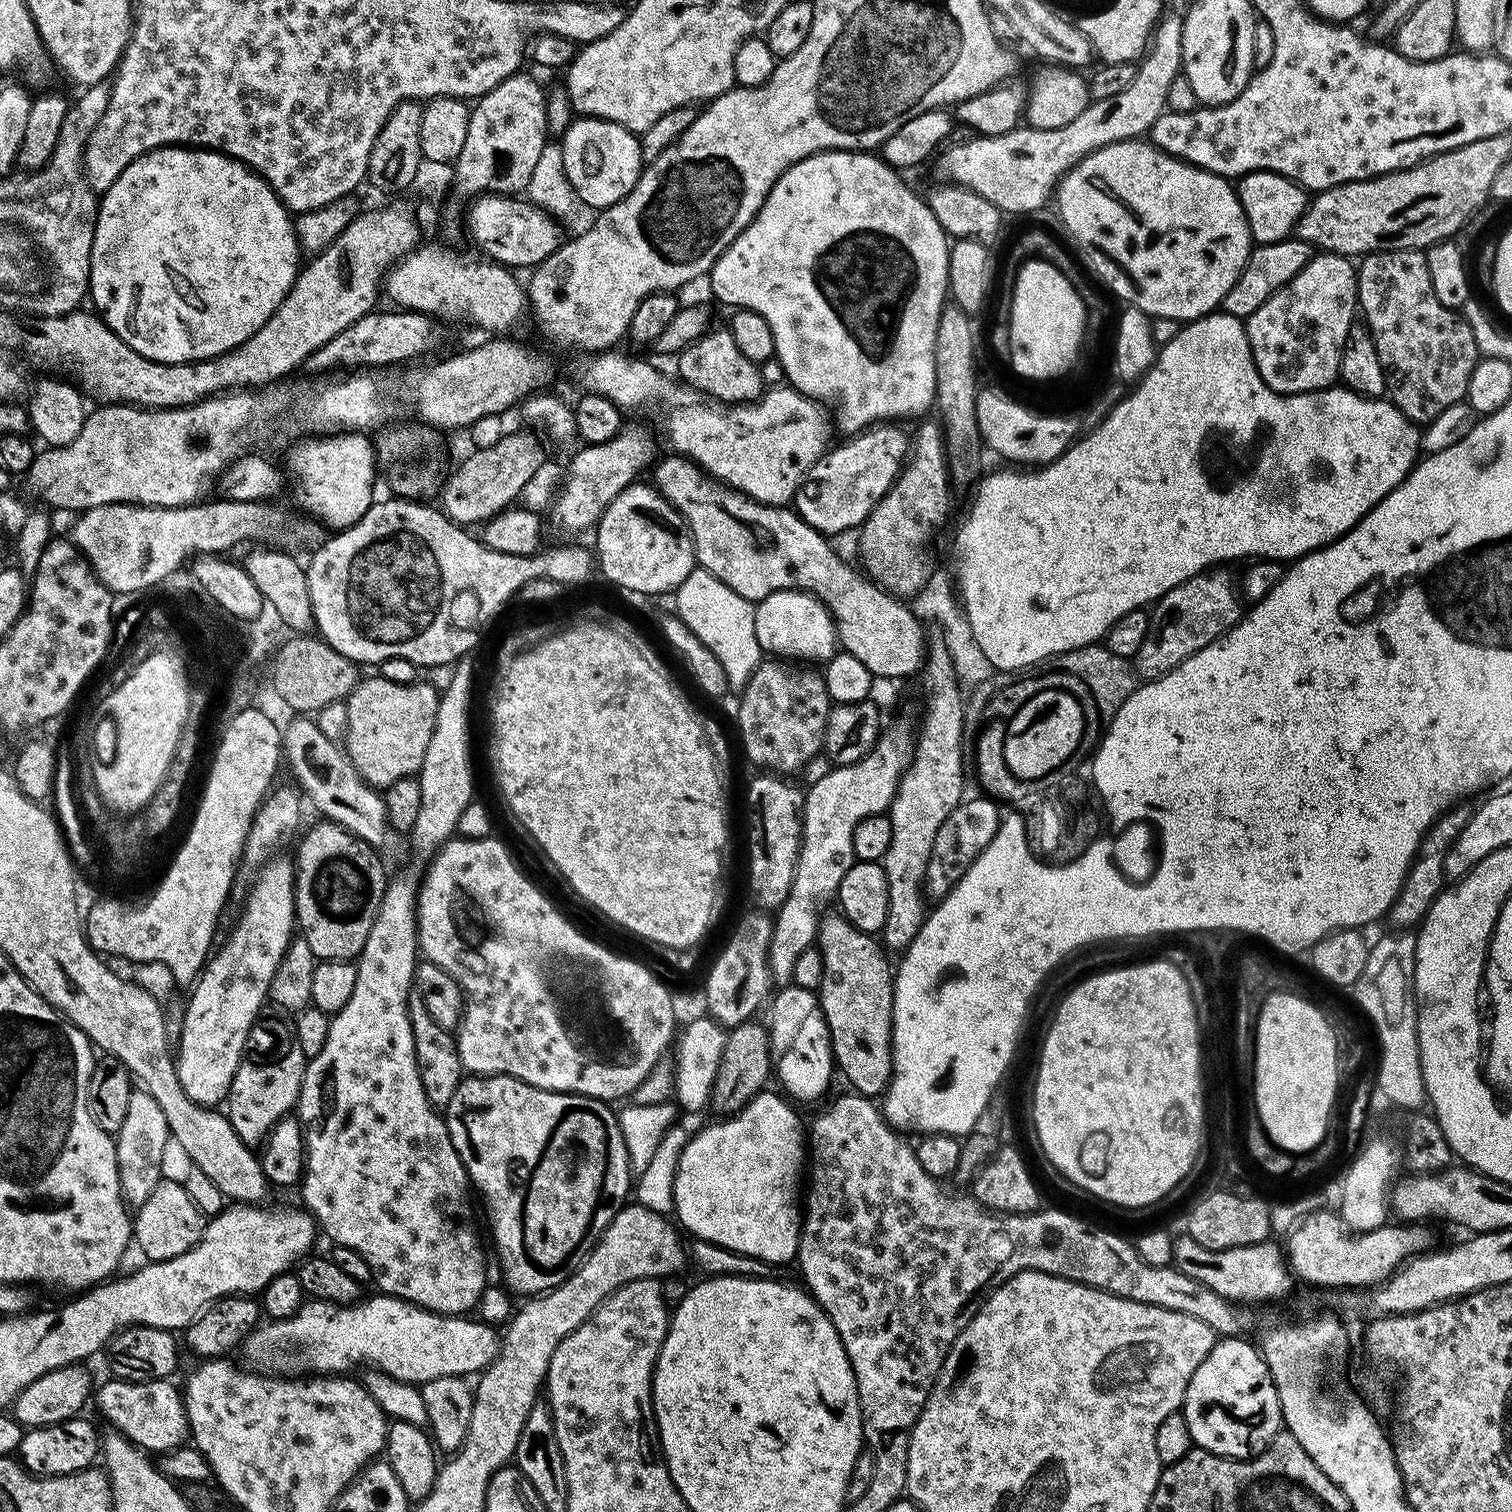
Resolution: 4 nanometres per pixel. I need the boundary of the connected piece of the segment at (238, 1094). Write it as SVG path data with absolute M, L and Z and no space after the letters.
M264 1020L253 1024L252 1031L248 1034L248 1044L246 1055L240 1061L238 1070L232 1079L232 1085L226 1097L226 1115L230 1123L234 1126L234 1130L238 1134L238 1138L242 1138L242 1142L249 1146L257 1146L256 1144L265 1143L268 1131L272 1127L279 1125L285 1117L289 1115L300 1103L300 1087L304 1081L304 1070L306 1067L306 1048L305 1045L299 1044L292 1037L292 1032L280 1020Z

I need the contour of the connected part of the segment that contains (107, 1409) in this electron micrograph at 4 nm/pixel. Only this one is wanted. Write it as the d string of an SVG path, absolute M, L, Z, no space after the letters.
M108 1378L101 1388L99 1385L95 1389L94 1404L96 1400L101 1414L116 1427L113 1429L136 1447L149 1454L168 1454L181 1447L190 1432L181 1389L172 1383L171 1379L134 1382Z

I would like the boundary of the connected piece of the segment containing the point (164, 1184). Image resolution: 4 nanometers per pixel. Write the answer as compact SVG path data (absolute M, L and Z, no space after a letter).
M161 1179L159 1184L154 1186L154 1190L146 1199L139 1201L137 1212L134 1212L132 1220L132 1235L134 1244L140 1247L140 1252L148 1262L157 1260L169 1260L170 1258L178 1258L182 1254L186 1254L196 1243L202 1238L206 1216L200 1213L198 1205L192 1201L192 1196L179 1184L176 1180Z

